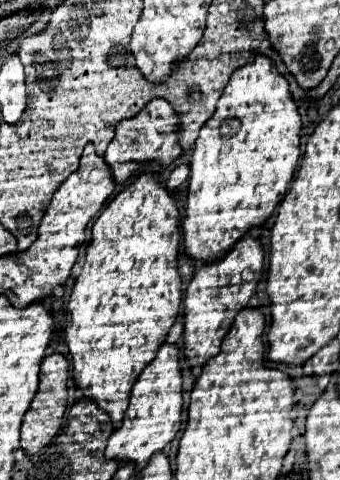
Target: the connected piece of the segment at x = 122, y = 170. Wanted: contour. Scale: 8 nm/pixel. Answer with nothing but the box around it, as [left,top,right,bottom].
[104,99,182,183]

